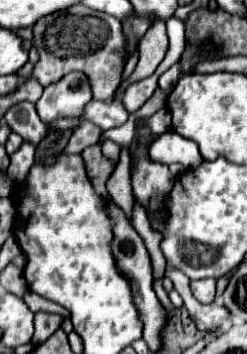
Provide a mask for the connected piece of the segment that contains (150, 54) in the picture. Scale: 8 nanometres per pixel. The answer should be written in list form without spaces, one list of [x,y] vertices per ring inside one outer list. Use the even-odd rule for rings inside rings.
[[[153,22],[153,26],[147,30],[147,34],[139,42],[137,68],[131,74],[131,78],[127,80],[127,84],[123,84],[123,88],[127,88],[131,82],[151,76],[155,72],[155,68],[161,64],[161,60],[165,58],[167,44],[169,44],[169,38],[167,38],[167,30],[165,30],[165,22]]]

